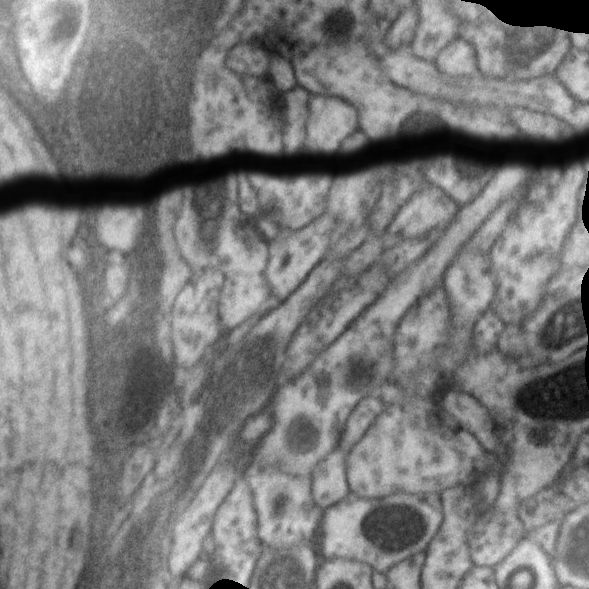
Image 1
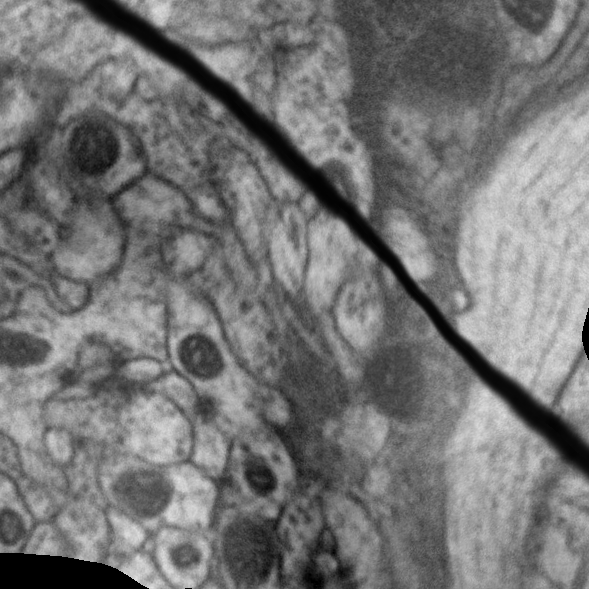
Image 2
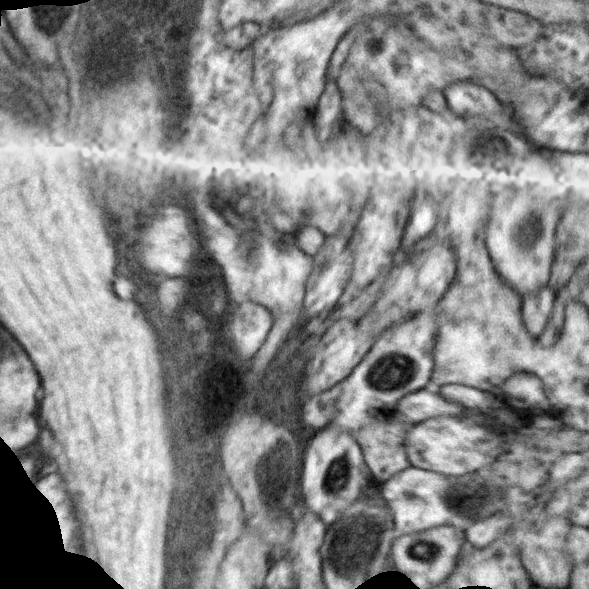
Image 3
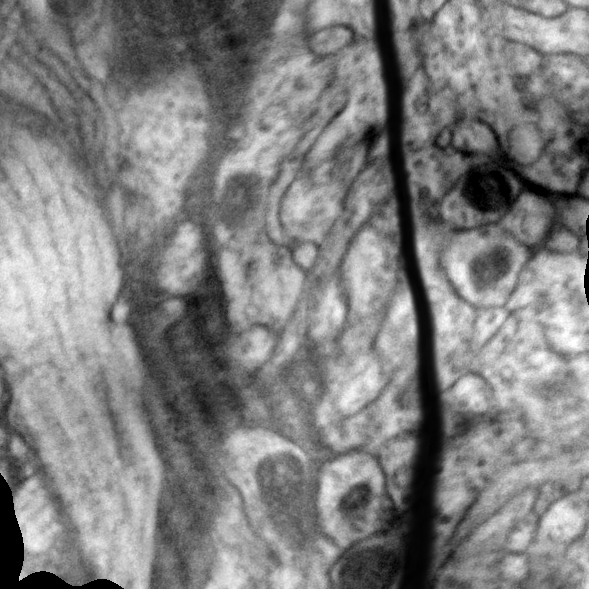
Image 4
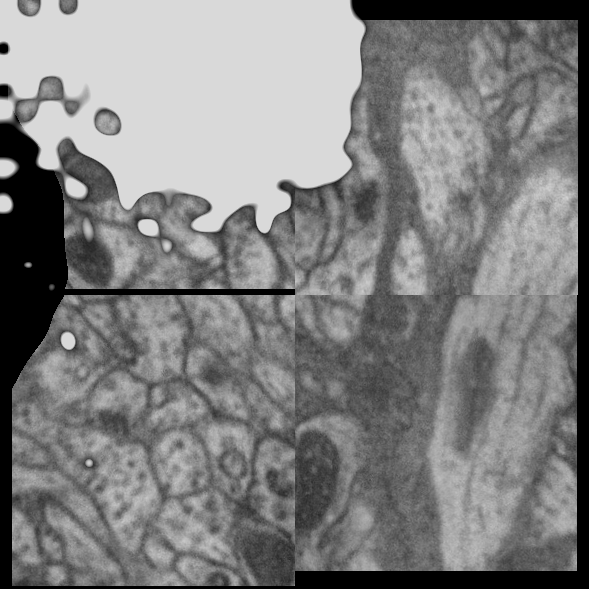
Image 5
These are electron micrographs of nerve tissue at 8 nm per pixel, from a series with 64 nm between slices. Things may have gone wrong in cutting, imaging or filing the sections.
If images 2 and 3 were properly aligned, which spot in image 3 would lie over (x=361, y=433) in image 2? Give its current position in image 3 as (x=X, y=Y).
(x=242, y=445)

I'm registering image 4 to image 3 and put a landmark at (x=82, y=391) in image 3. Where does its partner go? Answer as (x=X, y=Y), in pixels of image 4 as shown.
(x=51, y=400)

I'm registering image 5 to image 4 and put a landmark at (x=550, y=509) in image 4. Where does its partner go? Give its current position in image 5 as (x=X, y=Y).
(x=27, y=519)

